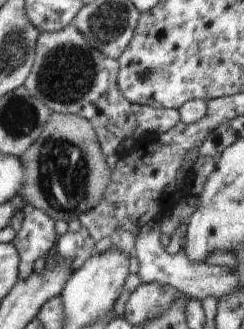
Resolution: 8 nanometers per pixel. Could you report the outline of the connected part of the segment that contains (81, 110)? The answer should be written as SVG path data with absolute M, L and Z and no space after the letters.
M74 23L54 32L40 32L36 43L36 54L29 75L23 87L29 95L42 101L51 112L63 115L73 114L85 118L95 130L107 167L112 171L119 154L117 147L127 138L131 138L136 128L136 114L131 111L132 103L121 95L117 85L118 61L108 58L81 35Z

